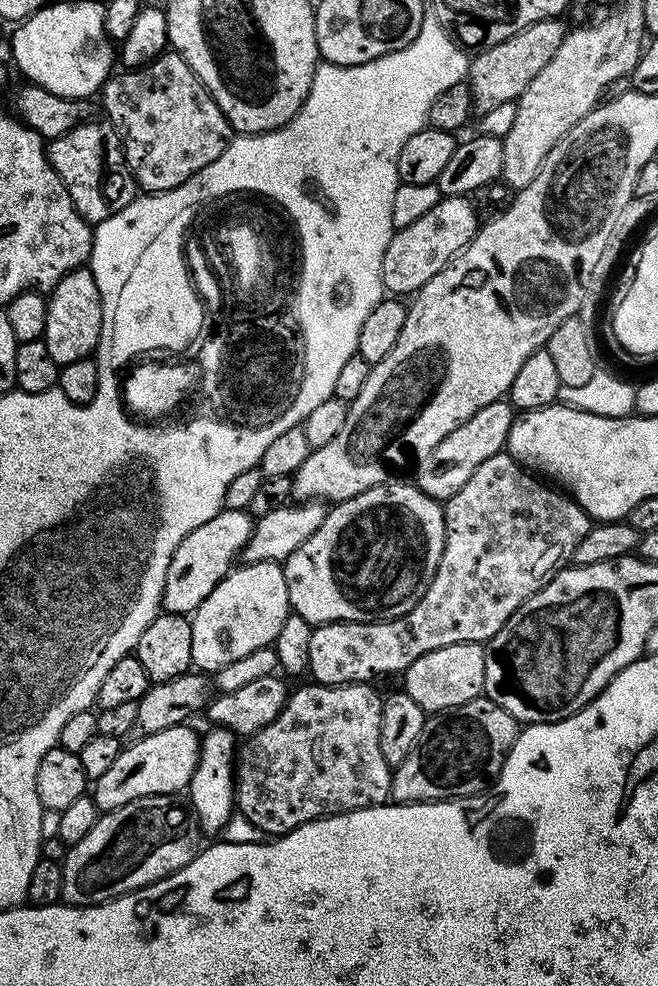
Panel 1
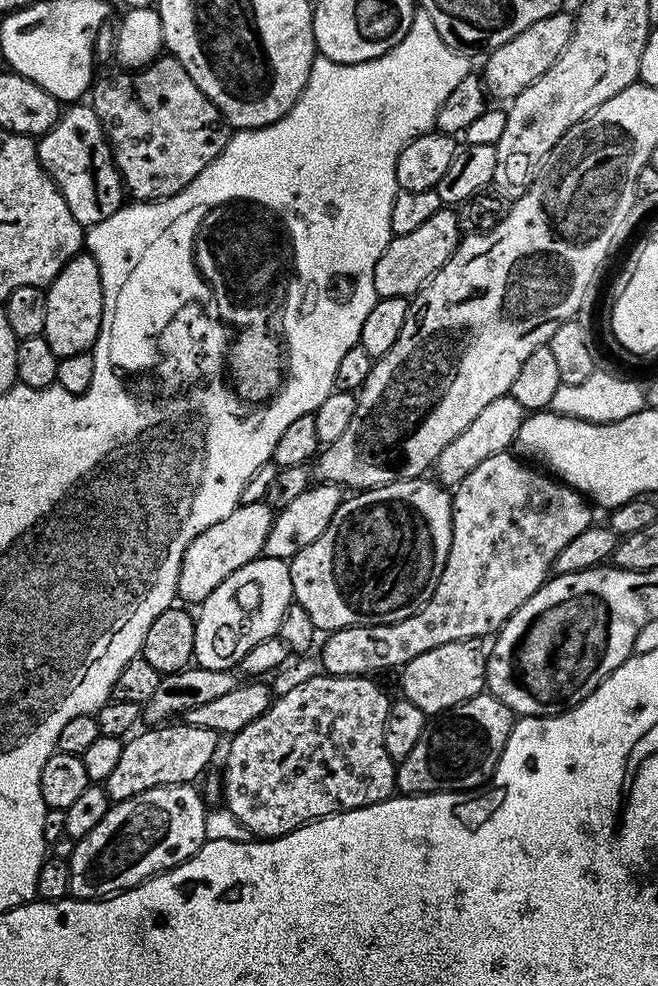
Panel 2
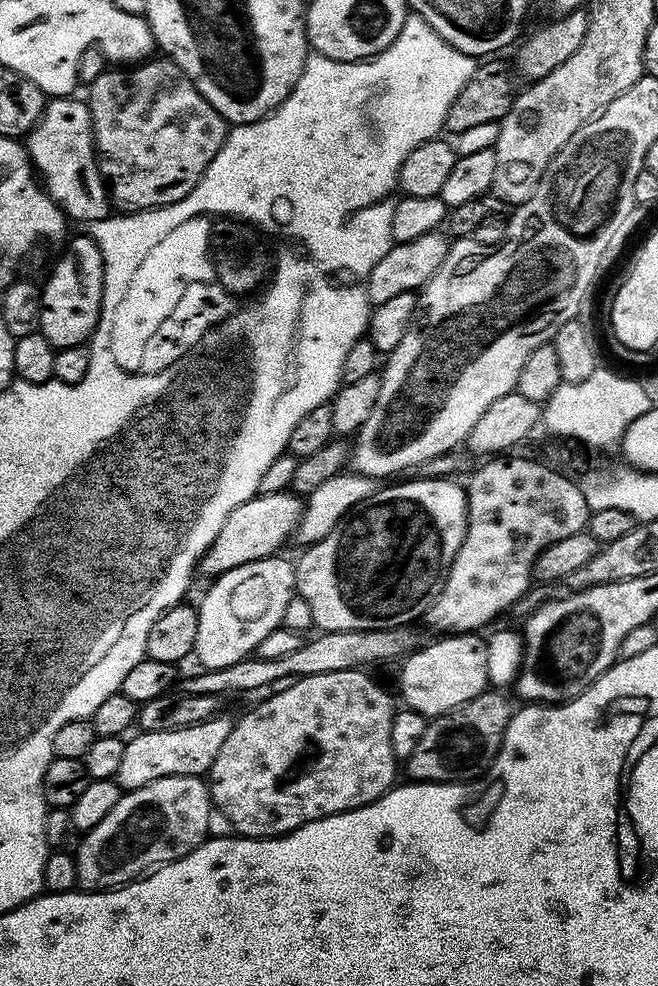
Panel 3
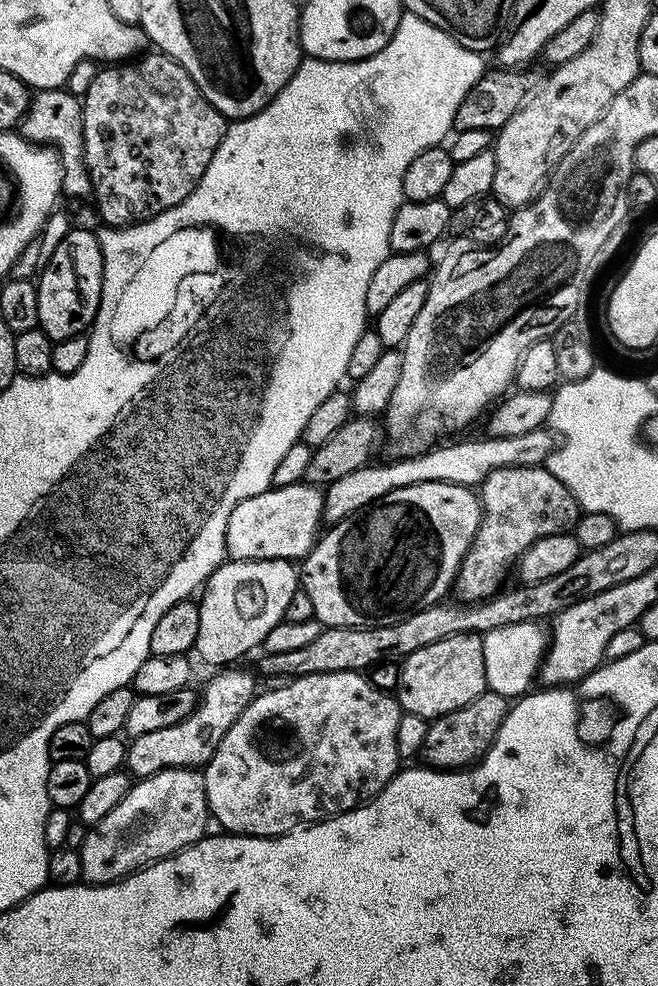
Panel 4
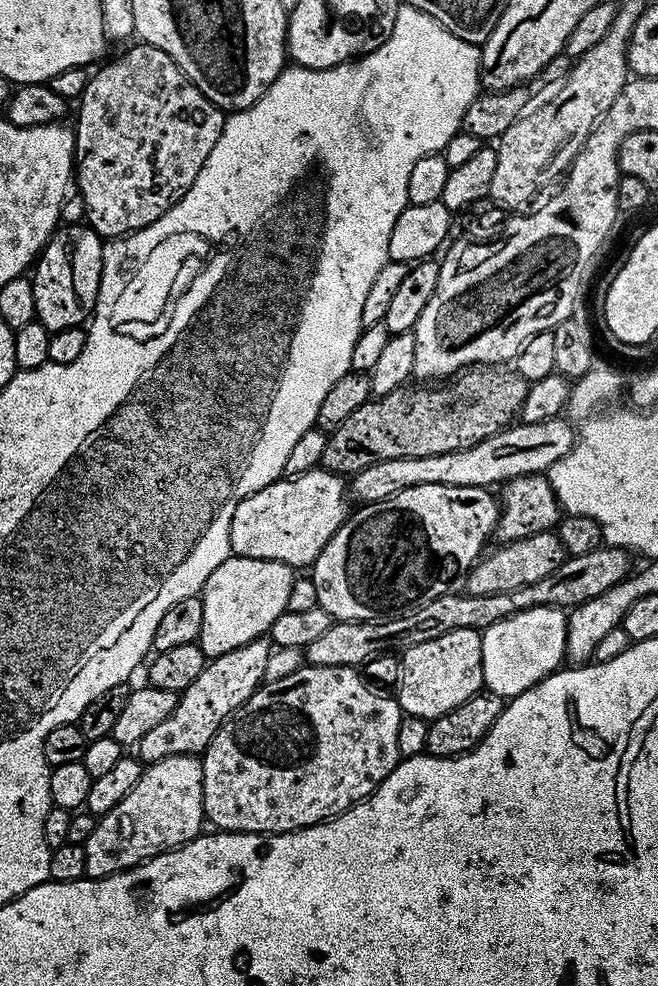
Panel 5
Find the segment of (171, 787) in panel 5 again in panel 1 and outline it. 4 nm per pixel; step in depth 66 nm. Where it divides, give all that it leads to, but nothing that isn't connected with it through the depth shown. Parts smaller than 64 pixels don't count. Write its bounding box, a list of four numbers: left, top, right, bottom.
[62,795,202,908]

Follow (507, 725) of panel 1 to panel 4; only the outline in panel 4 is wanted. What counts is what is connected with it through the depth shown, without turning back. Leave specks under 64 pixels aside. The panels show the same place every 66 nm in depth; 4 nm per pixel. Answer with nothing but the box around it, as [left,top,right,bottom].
[419,690,509,770]

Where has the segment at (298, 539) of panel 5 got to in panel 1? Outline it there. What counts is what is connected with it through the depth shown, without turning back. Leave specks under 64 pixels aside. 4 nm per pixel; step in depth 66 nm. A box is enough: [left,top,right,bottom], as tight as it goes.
[163,508,253,613]

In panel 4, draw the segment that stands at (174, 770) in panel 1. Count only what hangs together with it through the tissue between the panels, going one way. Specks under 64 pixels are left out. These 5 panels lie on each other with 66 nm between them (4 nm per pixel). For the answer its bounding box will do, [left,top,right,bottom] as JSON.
[126,666,257,777]

